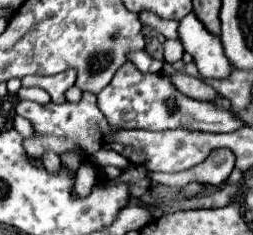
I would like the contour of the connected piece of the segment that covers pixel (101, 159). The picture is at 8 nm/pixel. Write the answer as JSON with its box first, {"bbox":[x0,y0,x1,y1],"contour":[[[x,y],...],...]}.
{"bbox":[95,150,129,168],"contour":[[[97,150],[95,152],[97,154],[97,158],[95,158],[95,164],[97,166],[119,166],[119,168],[127,168],[129,166],[129,162],[123,158],[123,156],[119,156],[119,152],[107,152],[107,150]]]}

